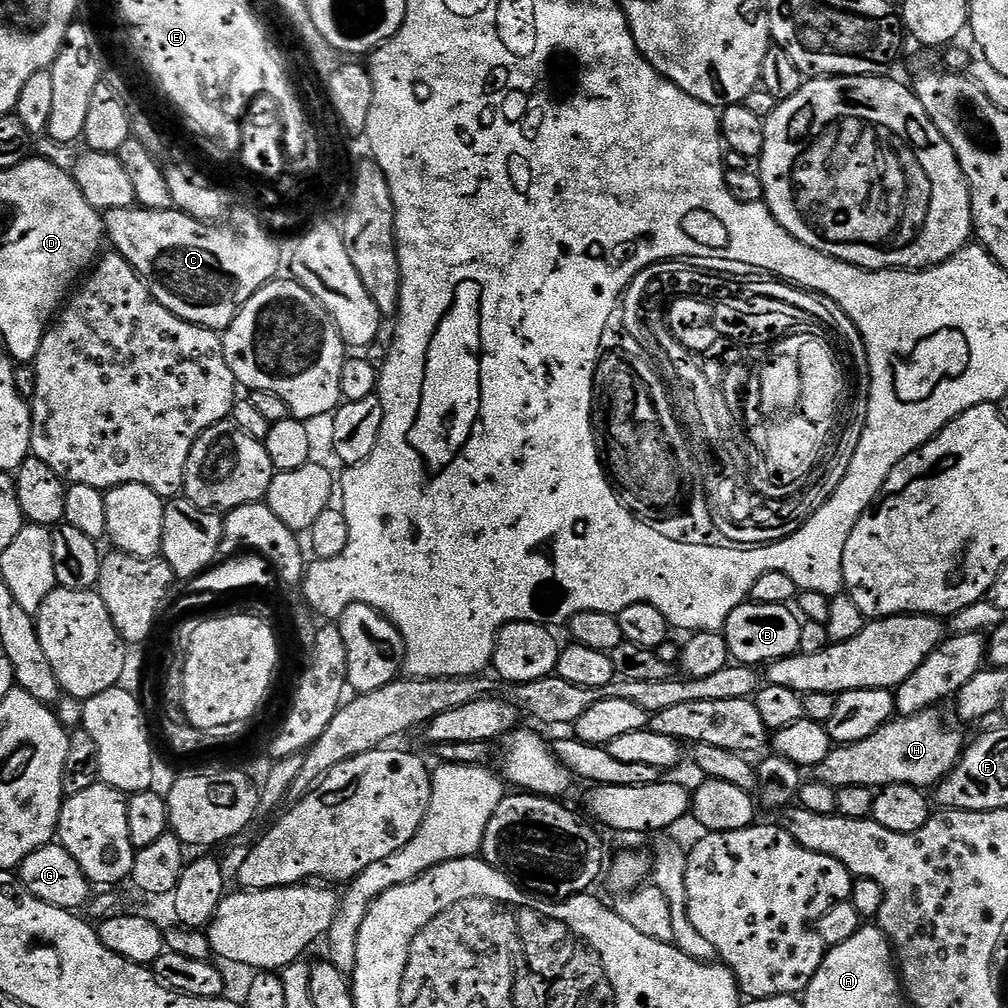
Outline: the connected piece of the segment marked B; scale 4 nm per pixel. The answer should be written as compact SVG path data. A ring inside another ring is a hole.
M745 602L732 611L730 618L726 618L722 635L728 647L729 657L735 663L767 666L774 660L799 653L798 638L802 634L801 623L801 617L789 605L770 606Z

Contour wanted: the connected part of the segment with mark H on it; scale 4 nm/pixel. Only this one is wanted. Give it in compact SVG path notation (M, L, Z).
M928 708L916 716L889 720L862 742L833 747L832 753L814 769L814 776L837 790L855 784L873 790L890 784L913 784L928 790L952 773L965 747L963 734L944 721L940 710Z

